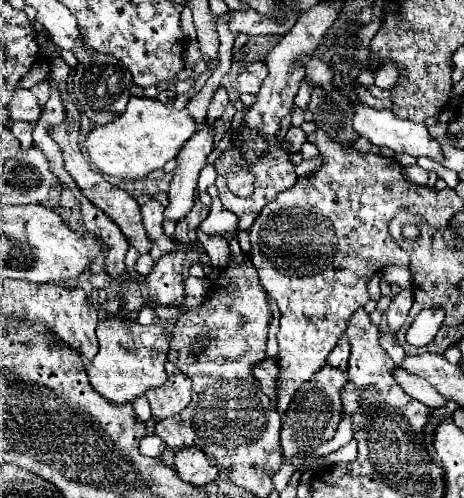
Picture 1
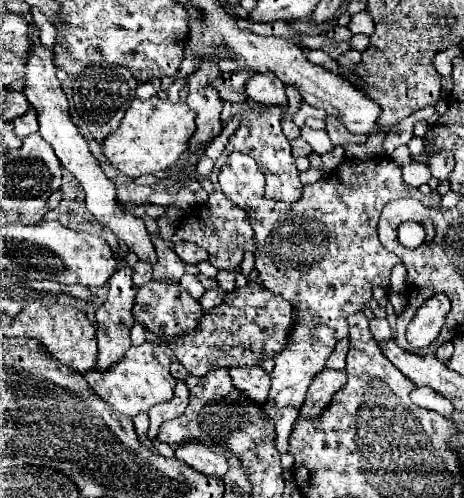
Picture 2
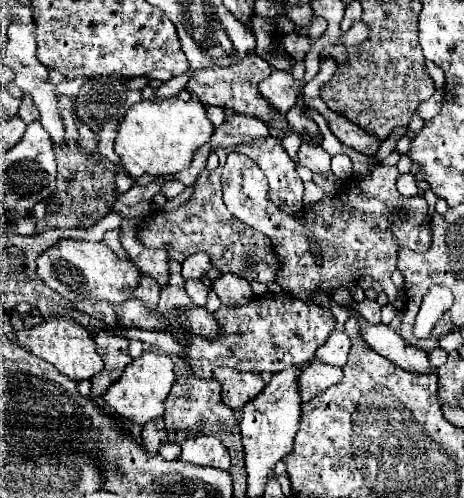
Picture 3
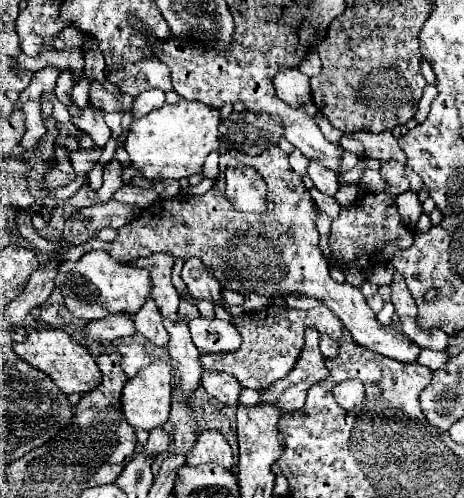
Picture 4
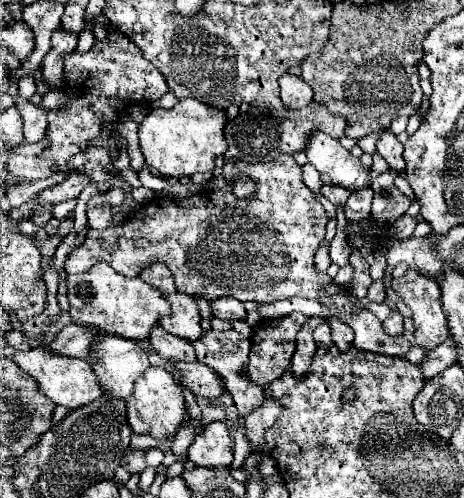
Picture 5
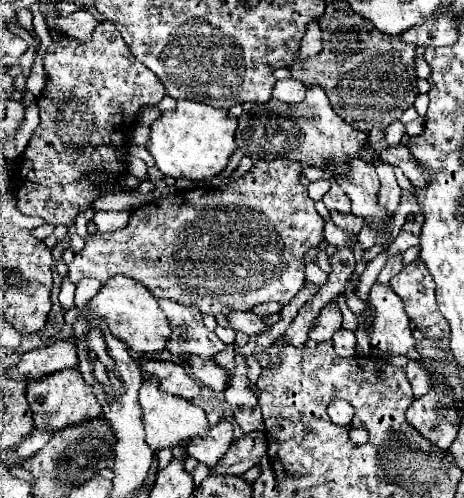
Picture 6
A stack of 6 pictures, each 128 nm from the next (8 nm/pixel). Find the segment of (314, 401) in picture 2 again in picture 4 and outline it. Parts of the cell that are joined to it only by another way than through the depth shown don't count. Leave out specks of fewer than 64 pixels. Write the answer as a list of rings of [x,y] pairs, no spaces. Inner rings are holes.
[[[312,328],[306,330],[306,346],[300,354],[300,360],[294,364],[292,372],[284,378],[278,380],[276,384],[272,384],[272,388],[268,388],[260,402],[278,402],[280,408],[284,408],[284,412],[292,412],[298,410],[304,400],[306,400],[306,392],[308,388],[312,388],[312,384],[318,384],[320,380],[328,378],[328,368],[326,368],[326,360],[318,348],[318,338],[320,334]]]

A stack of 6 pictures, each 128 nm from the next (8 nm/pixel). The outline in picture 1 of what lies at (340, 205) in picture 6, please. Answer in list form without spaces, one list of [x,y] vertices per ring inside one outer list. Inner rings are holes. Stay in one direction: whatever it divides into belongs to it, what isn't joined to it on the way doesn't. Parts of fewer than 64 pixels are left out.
[[[290,126],[288,128],[288,134],[286,134],[286,140],[292,144],[292,148],[294,148],[294,152],[298,152],[300,150],[300,146],[302,146],[302,142],[306,140],[306,136],[304,136],[304,132],[302,132],[302,128],[294,128],[294,126]]]

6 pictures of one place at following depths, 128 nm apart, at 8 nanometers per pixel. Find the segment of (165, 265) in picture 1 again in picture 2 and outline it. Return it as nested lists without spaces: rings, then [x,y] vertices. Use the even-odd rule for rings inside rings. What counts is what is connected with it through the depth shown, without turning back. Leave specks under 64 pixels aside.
[[[150,280],[142,284],[136,294],[136,304],[132,312],[138,322],[142,322],[154,334],[162,334],[162,338],[172,338],[190,328],[196,328],[196,324],[204,314],[200,304],[180,286],[180,282],[168,284],[168,280]]]

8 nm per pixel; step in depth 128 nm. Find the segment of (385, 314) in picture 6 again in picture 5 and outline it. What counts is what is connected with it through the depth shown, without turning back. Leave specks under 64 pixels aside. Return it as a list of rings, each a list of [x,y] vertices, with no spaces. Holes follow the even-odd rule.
[[[392,312],[390,318],[382,322],[382,326],[384,326],[384,330],[386,330],[390,336],[398,336],[398,334],[402,334],[402,330],[404,330],[404,328],[402,328],[402,314]]]

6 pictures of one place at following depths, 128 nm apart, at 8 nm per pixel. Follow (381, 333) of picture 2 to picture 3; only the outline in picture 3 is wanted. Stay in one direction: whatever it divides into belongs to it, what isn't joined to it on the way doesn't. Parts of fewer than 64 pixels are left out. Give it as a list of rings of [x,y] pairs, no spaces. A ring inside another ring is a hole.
[[[352,300],[352,306],[354,310],[364,316],[370,324],[380,324],[380,304],[376,300],[362,300],[362,302],[354,302]]]

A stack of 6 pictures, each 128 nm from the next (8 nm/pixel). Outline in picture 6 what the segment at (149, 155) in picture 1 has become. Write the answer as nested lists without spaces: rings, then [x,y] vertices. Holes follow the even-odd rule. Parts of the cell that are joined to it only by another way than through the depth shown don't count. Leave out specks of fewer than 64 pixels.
[[[180,100],[176,110],[162,112],[160,118],[150,126],[150,140],[146,148],[162,174],[172,178],[206,180],[220,174],[226,168],[228,156],[236,148],[236,126],[236,118],[228,118],[226,110],[192,100]]]

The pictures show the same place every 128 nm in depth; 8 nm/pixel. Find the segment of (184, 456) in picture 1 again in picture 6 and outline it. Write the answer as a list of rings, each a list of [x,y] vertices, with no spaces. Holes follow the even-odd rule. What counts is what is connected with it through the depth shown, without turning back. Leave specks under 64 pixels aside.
[[[220,420],[216,426],[208,430],[206,436],[190,440],[190,444],[186,446],[186,452],[188,456],[196,458],[208,468],[214,468],[220,462],[220,458],[228,452],[232,442],[234,442],[232,424],[228,420]]]

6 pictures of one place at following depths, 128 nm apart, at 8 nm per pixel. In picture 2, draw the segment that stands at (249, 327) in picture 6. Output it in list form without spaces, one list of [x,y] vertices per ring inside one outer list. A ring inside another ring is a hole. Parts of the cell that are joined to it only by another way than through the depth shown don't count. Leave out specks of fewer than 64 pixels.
[[[174,244],[174,252],[186,262],[186,264],[198,264],[202,260],[208,260],[208,252],[204,252],[204,248],[200,248],[198,244]]]

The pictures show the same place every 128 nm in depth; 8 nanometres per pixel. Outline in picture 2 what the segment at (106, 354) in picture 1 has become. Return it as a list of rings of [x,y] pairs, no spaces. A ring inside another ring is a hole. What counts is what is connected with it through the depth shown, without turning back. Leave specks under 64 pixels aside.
[[[144,342],[140,346],[132,346],[122,360],[118,360],[112,368],[106,372],[92,370],[84,374],[86,382],[90,388],[104,400],[108,402],[114,410],[126,414],[126,416],[136,416],[138,412],[148,410],[150,406],[170,400],[174,396],[174,376],[170,374],[170,356],[166,348],[160,342]]]

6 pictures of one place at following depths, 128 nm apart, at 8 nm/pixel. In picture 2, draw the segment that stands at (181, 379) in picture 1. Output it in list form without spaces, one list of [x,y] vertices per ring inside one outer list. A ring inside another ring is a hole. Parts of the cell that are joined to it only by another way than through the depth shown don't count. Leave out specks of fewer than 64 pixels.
[[[176,380],[176,388],[174,388],[174,396],[172,400],[164,402],[164,404],[158,404],[156,408],[150,408],[150,430],[148,430],[148,438],[154,438],[158,434],[158,428],[164,420],[170,420],[170,418],[176,418],[178,414],[184,414],[184,410],[188,408],[188,398],[190,398],[190,392],[188,392],[188,386],[184,386],[182,380]]]

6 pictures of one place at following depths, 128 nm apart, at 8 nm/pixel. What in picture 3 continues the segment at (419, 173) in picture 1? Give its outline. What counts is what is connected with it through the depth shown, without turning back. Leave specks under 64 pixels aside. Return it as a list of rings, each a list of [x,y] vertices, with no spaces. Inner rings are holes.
[[[412,172],[400,174],[396,186],[398,186],[398,192],[400,192],[402,196],[416,196],[416,194],[420,194],[420,190],[418,190],[418,186],[416,186],[416,176],[414,176]]]

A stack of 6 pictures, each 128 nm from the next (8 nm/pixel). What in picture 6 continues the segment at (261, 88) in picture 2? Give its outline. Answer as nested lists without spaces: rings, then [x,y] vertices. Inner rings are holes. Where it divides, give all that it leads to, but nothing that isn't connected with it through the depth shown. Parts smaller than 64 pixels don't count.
[[[288,78],[288,80],[278,80],[276,86],[274,86],[274,92],[272,92],[274,98],[286,102],[286,104],[298,104],[300,100],[304,100],[306,96],[306,88],[302,82],[294,80],[294,78]]]

